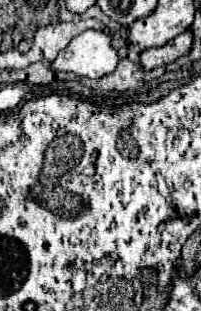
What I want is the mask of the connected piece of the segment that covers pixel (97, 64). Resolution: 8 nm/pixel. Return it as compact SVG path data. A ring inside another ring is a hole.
M85 30L75 36L53 60L53 68L87 78L103 78L115 72L119 54L111 44L113 36L105 30Z

